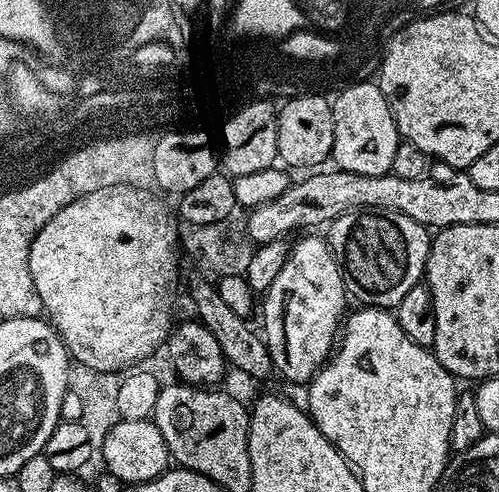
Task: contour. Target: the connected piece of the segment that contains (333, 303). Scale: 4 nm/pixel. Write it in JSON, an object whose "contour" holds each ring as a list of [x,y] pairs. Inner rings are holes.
{"contour":[[[304,238],[297,246],[293,245],[282,264],[282,272],[274,276],[274,284],[263,291],[262,298],[262,337],[275,373],[280,373],[288,382],[311,382],[337,345],[350,303],[344,272],[340,261],[332,255],[331,245],[320,238]]]}

